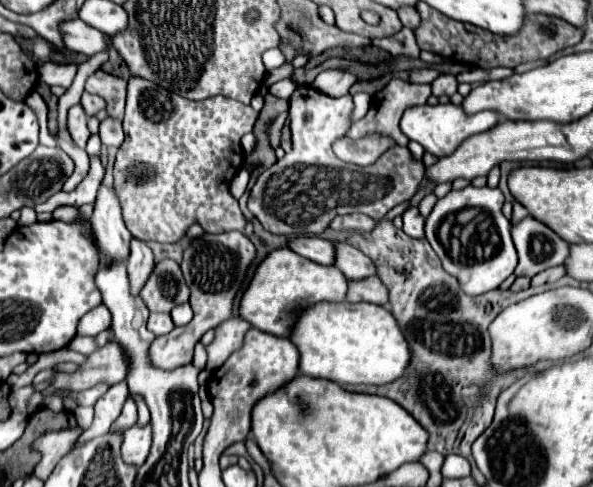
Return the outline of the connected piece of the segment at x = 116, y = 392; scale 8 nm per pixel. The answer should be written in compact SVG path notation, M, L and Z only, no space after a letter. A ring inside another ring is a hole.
M119 382L119 384L111 386L111 388L107 390L107 394L101 396L99 402L95 404L95 420L93 420L91 428L85 430L85 432L77 438L77 442L75 442L73 448L83 446L83 444L87 444L89 440L107 434L109 428L111 428L111 424L113 424L115 418L119 416L119 412L121 412L121 408L123 408L123 404L125 404L127 398L129 398L129 390L127 390L127 384L125 384L125 382Z

